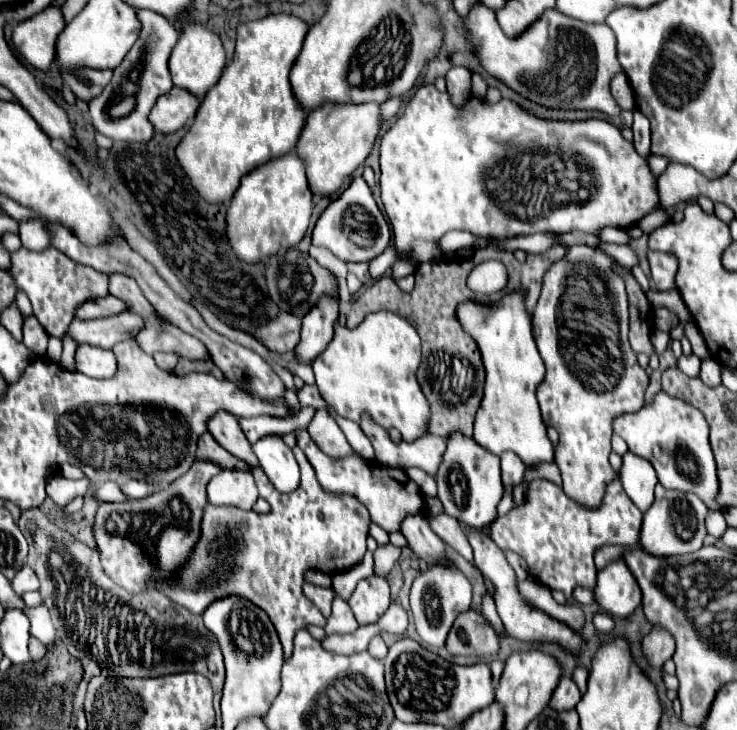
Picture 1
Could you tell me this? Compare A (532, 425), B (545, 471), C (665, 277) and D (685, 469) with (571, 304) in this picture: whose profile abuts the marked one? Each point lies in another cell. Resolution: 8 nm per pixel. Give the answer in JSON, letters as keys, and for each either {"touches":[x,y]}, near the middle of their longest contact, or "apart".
{"A":{"touches":[544,374]},"B":{"touches":[560,474]},"C":"apart","D":{"touches":[622,413]}}

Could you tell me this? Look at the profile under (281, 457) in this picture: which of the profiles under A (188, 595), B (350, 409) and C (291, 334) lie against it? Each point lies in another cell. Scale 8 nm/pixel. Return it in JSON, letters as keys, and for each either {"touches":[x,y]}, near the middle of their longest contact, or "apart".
{"A":{"touches":[272,482]},"B":"apart","C":"apart"}

